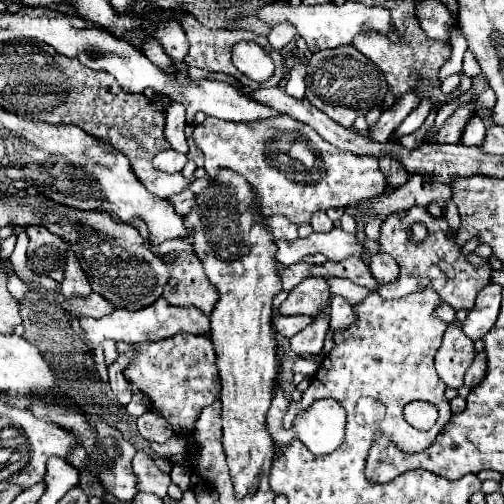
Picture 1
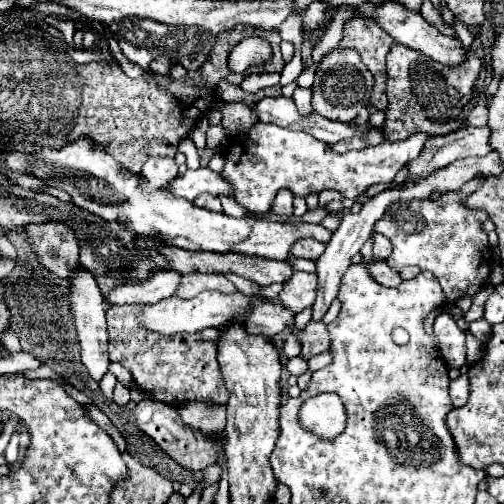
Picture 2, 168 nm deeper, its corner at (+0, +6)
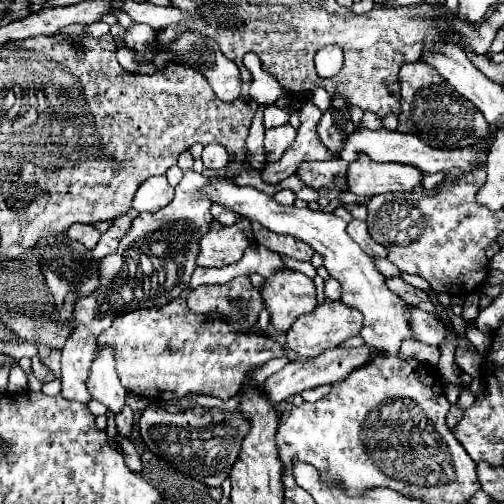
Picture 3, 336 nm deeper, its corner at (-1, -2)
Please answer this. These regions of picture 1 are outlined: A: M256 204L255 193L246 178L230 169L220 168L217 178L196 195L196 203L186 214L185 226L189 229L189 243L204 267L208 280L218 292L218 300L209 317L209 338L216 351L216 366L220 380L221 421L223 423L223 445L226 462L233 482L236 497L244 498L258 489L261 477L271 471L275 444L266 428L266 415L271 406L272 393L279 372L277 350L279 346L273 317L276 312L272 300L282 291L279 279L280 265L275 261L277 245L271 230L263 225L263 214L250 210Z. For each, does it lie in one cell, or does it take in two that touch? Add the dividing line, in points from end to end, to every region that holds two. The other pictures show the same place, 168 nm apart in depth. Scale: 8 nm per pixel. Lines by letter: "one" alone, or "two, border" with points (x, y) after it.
A: one

